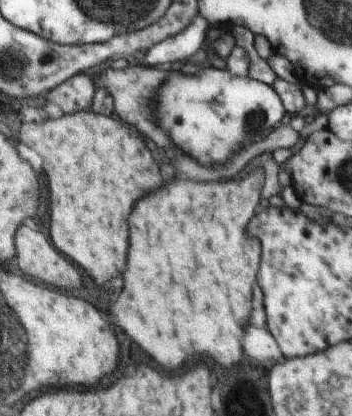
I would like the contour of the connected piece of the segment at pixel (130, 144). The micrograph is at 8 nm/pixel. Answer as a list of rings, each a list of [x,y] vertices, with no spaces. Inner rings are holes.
[[[83,110],[59,119],[50,117],[41,123],[27,122],[21,129],[21,141],[41,155],[43,169],[55,169],[55,183],[69,183],[49,185],[49,229],[57,249],[67,257],[73,257],[73,261],[77,261],[99,285],[107,283],[115,273],[125,271],[129,247],[127,215],[141,195],[161,185],[161,171],[143,139],[119,117],[93,115],[89,110]],[[103,203],[107,203],[107,207]],[[89,215],[93,215],[93,219],[89,219]],[[89,229],[95,229],[93,239],[89,237]]]

